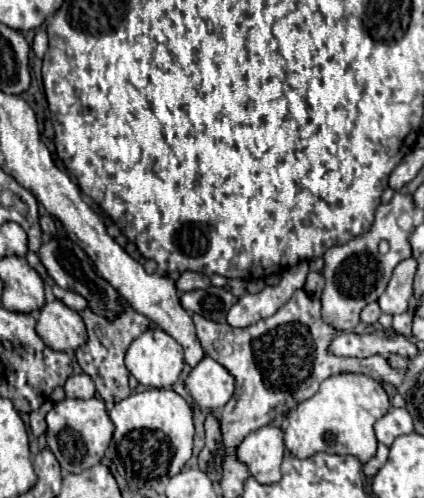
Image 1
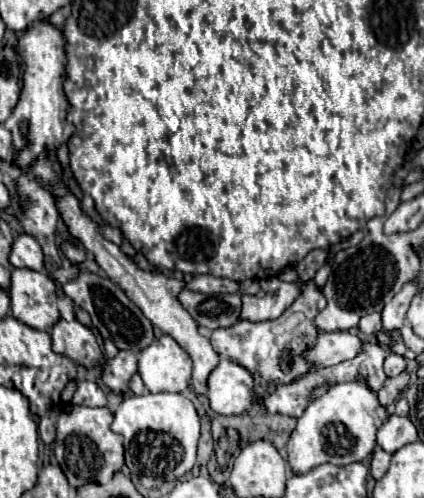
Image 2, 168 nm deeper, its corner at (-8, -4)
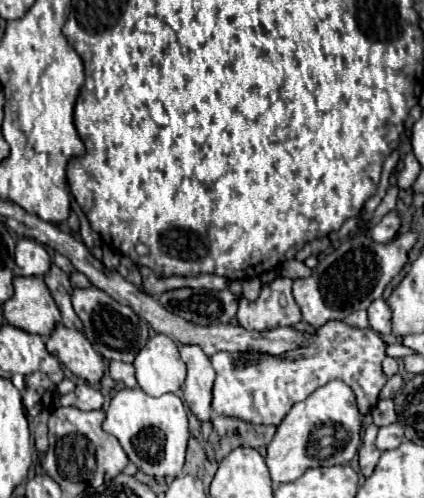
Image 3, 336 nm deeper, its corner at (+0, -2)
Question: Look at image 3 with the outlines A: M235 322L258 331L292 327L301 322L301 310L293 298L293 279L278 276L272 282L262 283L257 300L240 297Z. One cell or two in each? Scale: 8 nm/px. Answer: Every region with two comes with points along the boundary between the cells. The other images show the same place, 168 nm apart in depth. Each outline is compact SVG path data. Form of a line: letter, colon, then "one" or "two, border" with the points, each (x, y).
A: one

